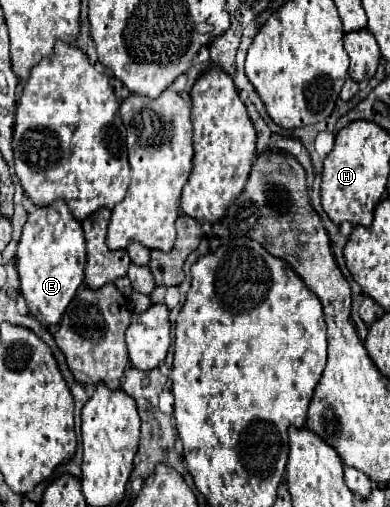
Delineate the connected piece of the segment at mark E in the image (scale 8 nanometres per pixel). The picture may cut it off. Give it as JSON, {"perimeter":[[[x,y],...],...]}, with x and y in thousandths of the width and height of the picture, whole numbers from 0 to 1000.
{"perimeter":[[[164,394],[103,406],[72,422],[41,493],[41,529],[51,544],[51,576],[72,596],[77,619],[87,619],[103,639],[138,643],[154,635],[169,604],[215,552],[215,521],[215,458]]]}

